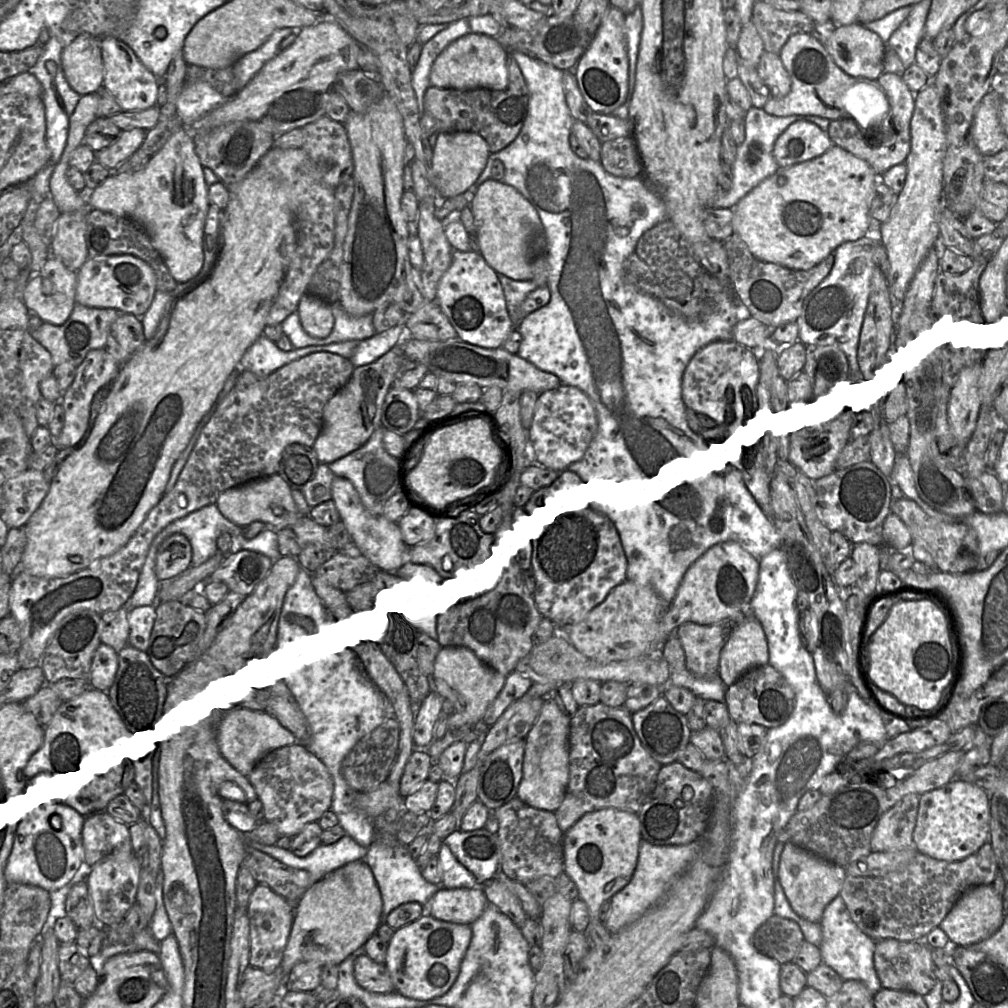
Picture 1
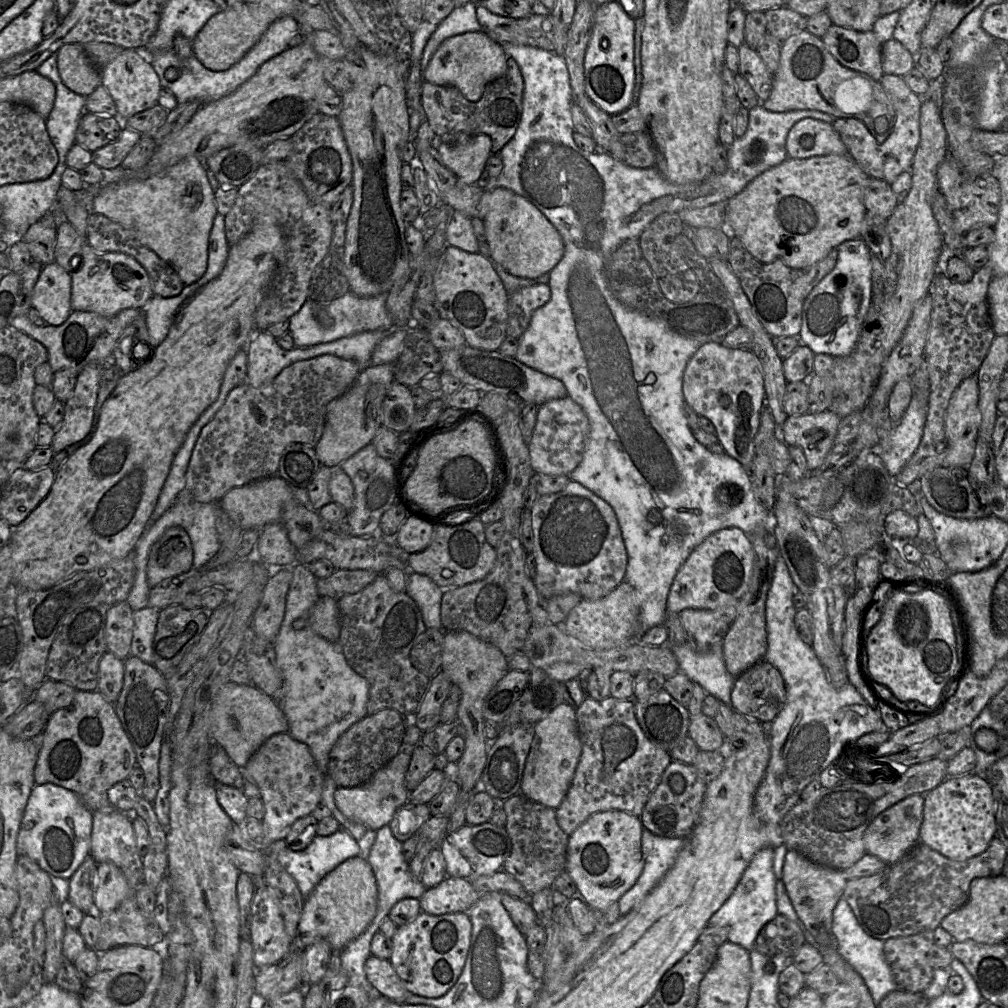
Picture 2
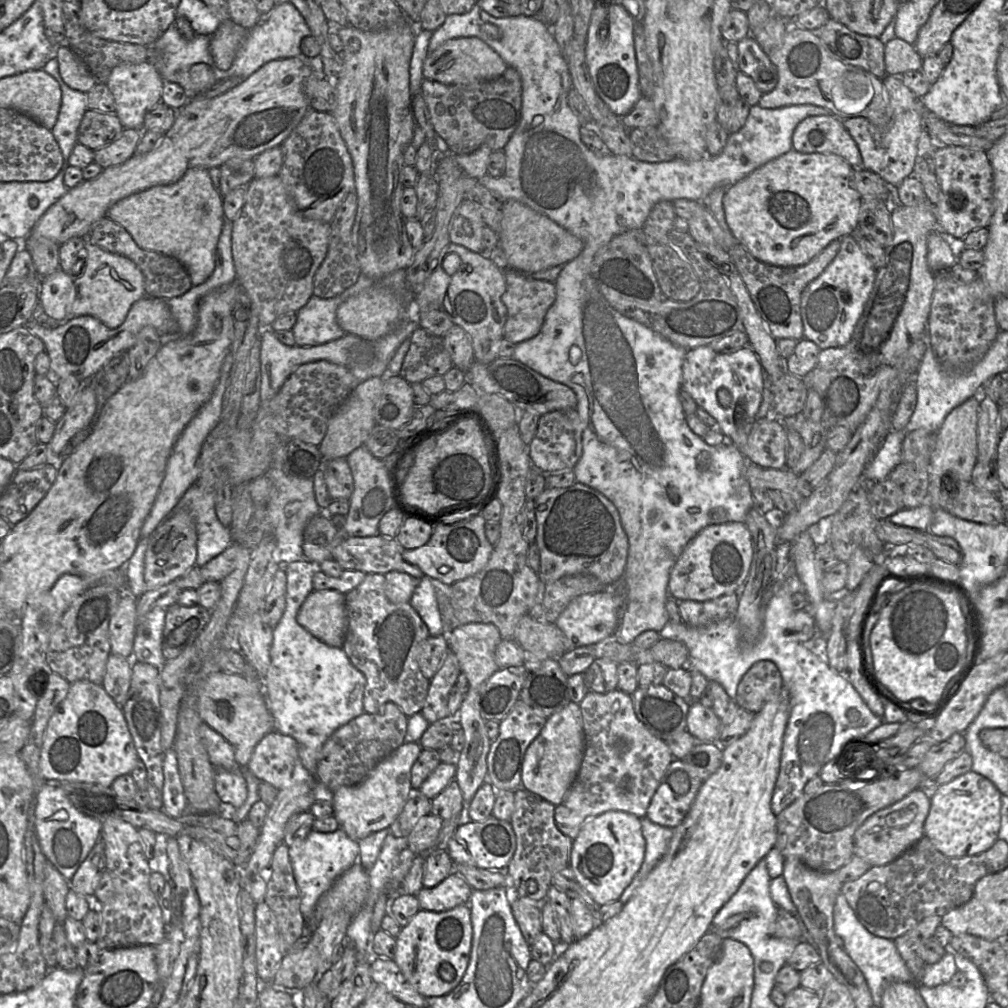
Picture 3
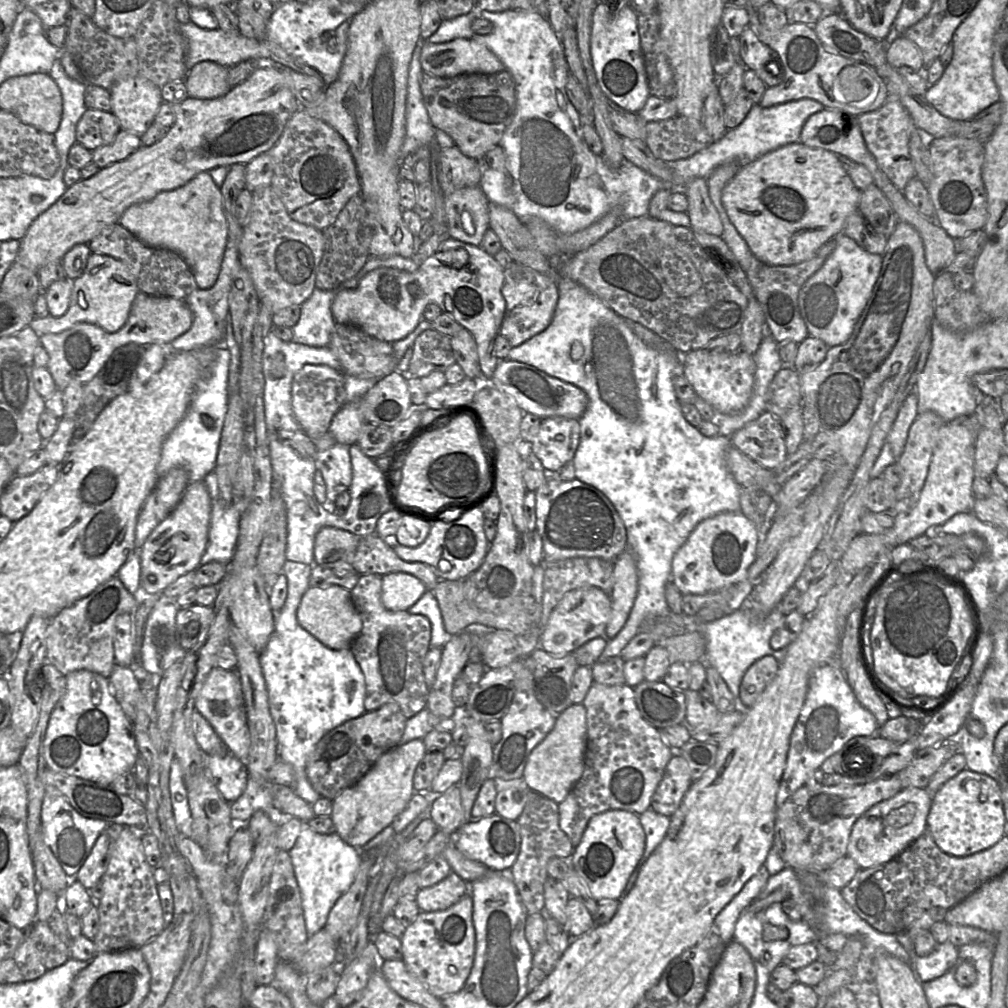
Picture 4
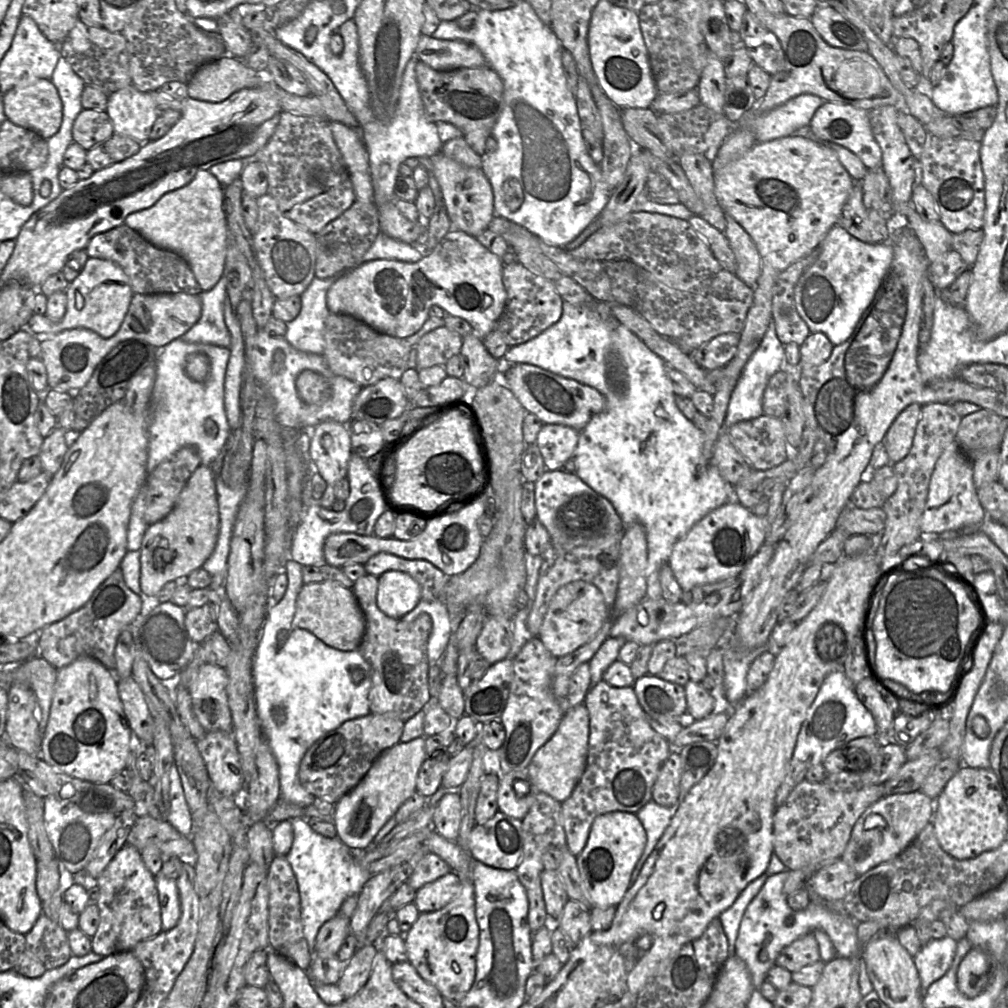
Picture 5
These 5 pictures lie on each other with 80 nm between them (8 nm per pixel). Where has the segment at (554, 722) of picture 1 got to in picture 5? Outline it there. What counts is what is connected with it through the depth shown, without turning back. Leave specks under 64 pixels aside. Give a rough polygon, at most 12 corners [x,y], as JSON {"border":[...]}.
{"border":[[571,707],[534,754],[532,782],[564,802],[587,764],[589,712]]}

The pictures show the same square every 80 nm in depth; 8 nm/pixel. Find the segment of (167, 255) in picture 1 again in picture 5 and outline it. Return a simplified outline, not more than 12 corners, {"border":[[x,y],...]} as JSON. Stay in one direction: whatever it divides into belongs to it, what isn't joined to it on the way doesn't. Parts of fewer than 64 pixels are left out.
{"border":[[209,170],[123,224],[180,255],[201,289],[223,275],[224,188]]}

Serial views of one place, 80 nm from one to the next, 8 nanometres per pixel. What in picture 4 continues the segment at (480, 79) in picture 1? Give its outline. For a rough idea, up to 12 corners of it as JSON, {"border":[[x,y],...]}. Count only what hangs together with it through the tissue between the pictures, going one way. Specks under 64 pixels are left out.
{"border":[[466,38],[426,40],[420,62],[436,77],[506,69],[488,47]]}

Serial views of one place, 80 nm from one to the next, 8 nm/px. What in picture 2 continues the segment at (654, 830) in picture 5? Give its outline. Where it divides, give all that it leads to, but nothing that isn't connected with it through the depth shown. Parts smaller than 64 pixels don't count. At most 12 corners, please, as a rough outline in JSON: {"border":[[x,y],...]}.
{"border":[[643,828],[643,869],[617,901],[620,916],[636,908],[675,863],[684,838]]}

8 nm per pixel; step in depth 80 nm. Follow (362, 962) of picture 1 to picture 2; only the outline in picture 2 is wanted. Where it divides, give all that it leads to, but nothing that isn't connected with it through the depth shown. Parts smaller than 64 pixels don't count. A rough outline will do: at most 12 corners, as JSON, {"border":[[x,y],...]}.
{"border":[[389,960],[364,964],[367,981],[380,995],[404,1003],[409,995]]}

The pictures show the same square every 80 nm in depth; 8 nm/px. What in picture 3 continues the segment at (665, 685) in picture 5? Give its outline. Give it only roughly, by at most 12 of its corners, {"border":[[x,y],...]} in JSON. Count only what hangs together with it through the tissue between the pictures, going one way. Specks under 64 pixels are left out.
{"border":[[663,684],[631,696],[637,718],[666,742],[686,729],[691,702]]}

